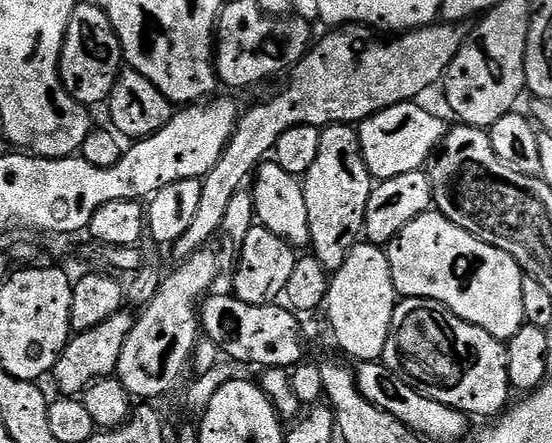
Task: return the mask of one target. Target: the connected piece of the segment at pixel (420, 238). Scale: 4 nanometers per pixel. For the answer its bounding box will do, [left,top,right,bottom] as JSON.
[388,210,526,342]

